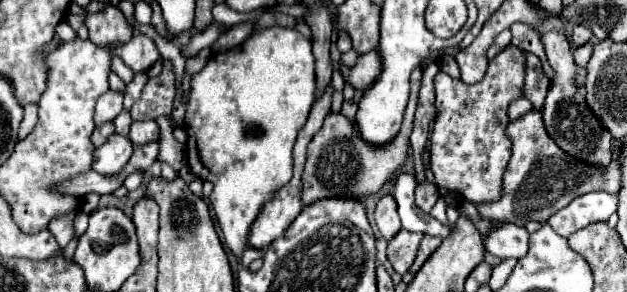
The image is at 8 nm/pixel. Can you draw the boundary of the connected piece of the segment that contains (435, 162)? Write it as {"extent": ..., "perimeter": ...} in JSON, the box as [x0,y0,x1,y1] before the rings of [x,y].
{"extent":[430,45,524,203],"perimeter":[[[508,45],[488,63],[486,77],[474,85],[452,79],[442,71],[434,77],[438,115],[430,137],[430,169],[442,191],[460,191],[474,203],[500,197],[502,173],[510,159],[510,139],[504,135],[506,109],[510,101],[522,97],[522,73],[524,55],[518,47]]]}

